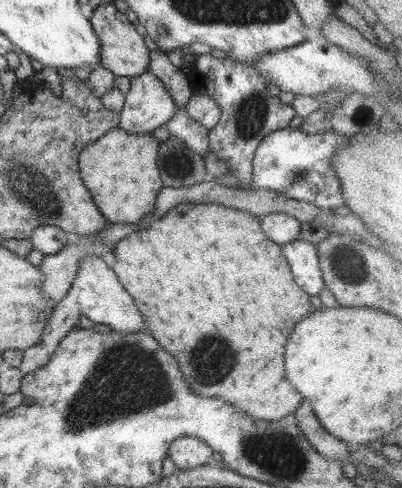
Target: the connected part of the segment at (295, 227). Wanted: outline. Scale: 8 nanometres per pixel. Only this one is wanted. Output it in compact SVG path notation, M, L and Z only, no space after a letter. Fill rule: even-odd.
M276 212L260 217L262 231L271 242L280 246L299 239L301 222L285 213Z

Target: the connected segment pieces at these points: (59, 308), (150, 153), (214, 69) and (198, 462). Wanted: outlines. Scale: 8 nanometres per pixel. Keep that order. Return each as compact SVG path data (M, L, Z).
M88 255L79 263L76 279L73 281L70 291L54 306L54 313L50 315L50 321L46 323L39 344L24 351L22 364L19 366L23 375L34 372L46 366L50 356L54 354L59 343L74 329L82 315L95 323L105 324L108 329L122 334L138 334L144 332L144 324L140 318L140 312L136 310L136 304L132 296L126 292L116 274L108 268L102 258L94 258Z
M118 126L82 149L80 176L94 196L95 206L110 223L136 225L144 216L154 212L156 196L162 190L158 144L158 139L150 133L132 134Z
M211 54L197 55L189 76L194 89L204 88L221 108L219 123L209 131L209 145L238 178L242 189L250 189L252 184L253 158L261 140L275 130L282 130L296 116L291 104L283 103L270 95L263 79L251 64L237 60L218 59Z
M184 436L171 443L170 460L179 470L192 470L196 466L208 465L212 460L213 450L203 439Z

